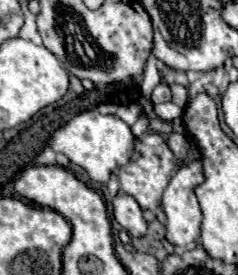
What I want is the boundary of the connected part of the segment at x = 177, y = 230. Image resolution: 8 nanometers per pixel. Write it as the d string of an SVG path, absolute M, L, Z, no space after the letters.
M194 161L190 165L180 165L178 171L172 175L172 179L170 179L170 183L162 195L162 209L166 213L164 233L166 233L166 239L174 247L182 247L182 249L192 247L200 237L202 213L200 213L200 207L198 207L198 201L194 195L194 187L202 181L204 181L204 175L202 175L200 161Z

